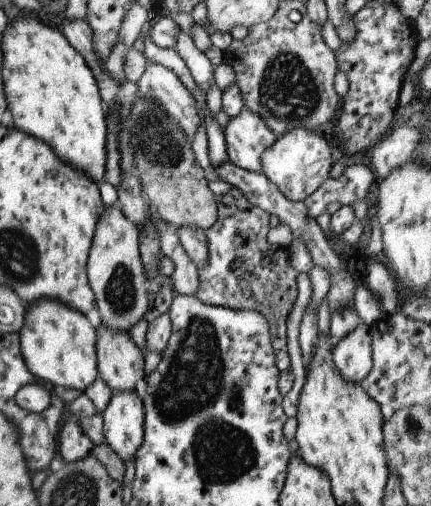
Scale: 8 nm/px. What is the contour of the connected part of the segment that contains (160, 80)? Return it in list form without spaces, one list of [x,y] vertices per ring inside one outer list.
[[[154,62],[146,63],[145,73],[136,85],[141,98],[151,99],[164,108],[178,122],[187,139],[193,141],[201,119],[194,97],[173,71]]]

